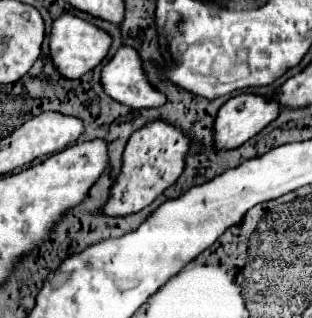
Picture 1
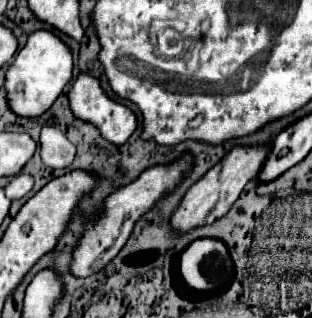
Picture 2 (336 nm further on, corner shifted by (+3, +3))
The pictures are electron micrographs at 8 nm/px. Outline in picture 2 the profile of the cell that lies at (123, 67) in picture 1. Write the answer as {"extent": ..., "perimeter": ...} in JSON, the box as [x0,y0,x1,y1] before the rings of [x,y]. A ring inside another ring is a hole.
{"extent":[69,75,137,147],"perimeter":[[[79,75],[77,77],[77,81],[69,89],[69,107],[71,107],[71,111],[73,111],[73,115],[77,119],[95,125],[99,129],[101,137],[107,139],[109,143],[117,145],[117,147],[123,145],[131,137],[131,133],[135,131],[135,127],[137,127],[137,119],[135,119],[133,111],[129,107],[125,107],[125,105],[115,103],[113,99],[109,99],[103,93],[99,81],[95,77],[91,77],[91,75]]]}

